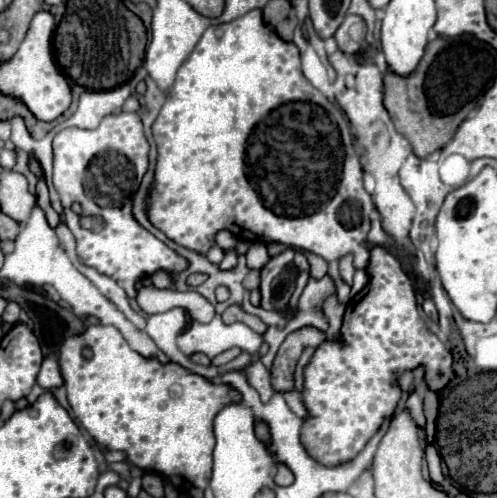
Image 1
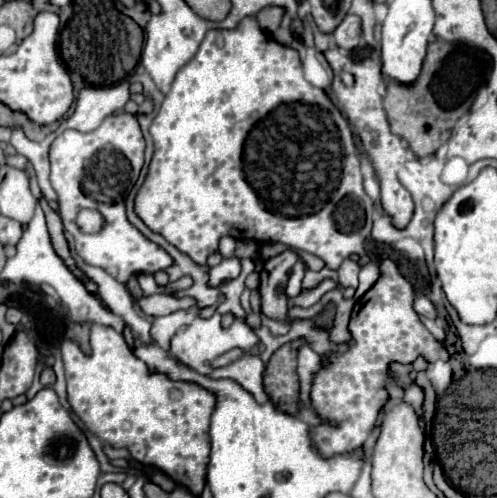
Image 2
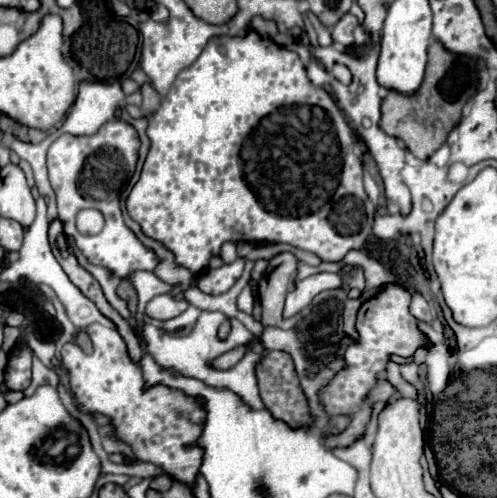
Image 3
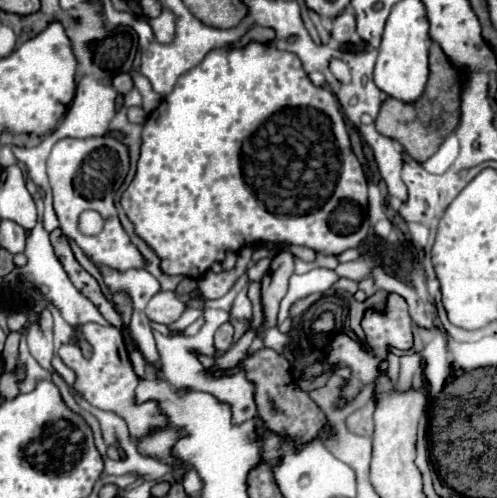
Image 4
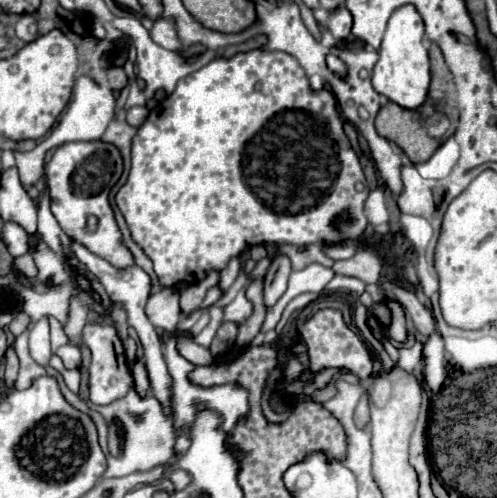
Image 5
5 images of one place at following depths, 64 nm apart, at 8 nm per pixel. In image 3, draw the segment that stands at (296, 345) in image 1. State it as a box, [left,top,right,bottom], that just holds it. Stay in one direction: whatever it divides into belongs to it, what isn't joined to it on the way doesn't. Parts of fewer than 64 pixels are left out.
[258,350,314,426]

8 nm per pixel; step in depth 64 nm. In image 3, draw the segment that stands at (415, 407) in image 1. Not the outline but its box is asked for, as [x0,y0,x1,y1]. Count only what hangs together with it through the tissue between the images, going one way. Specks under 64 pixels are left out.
[386,362,418,399]

